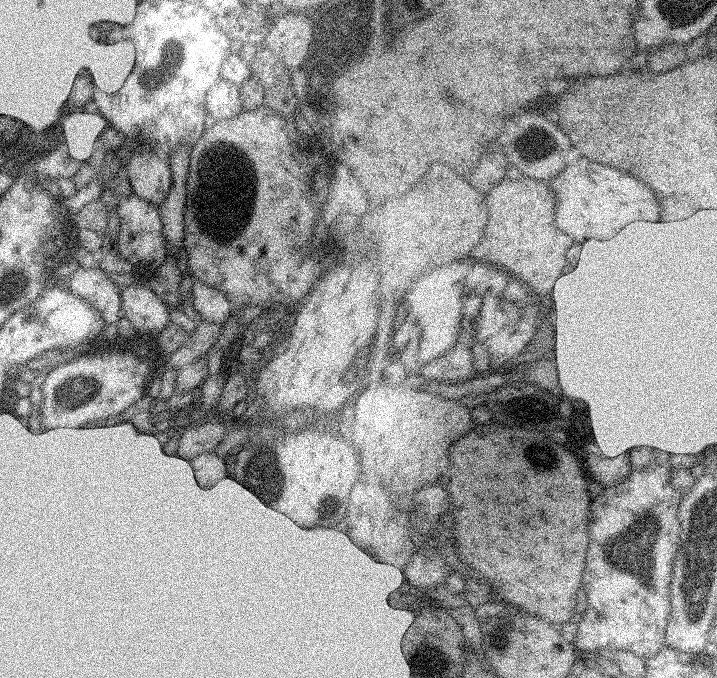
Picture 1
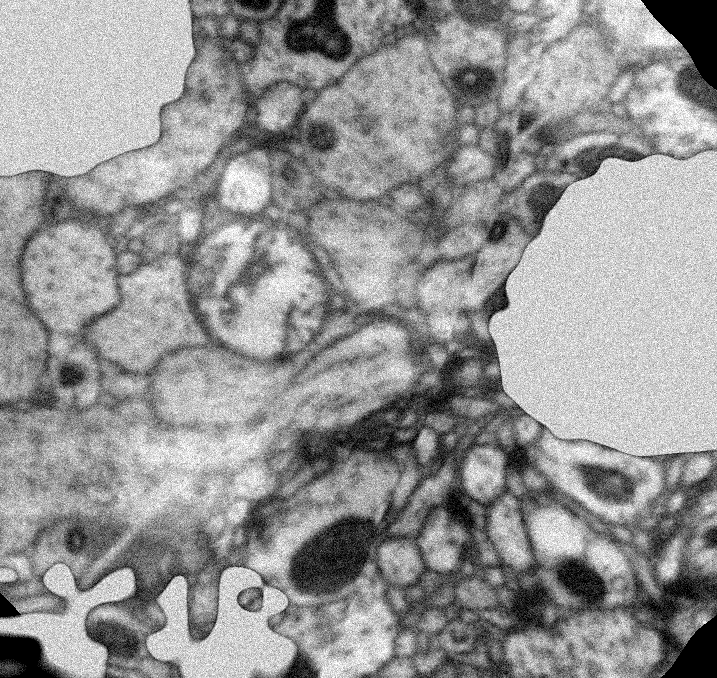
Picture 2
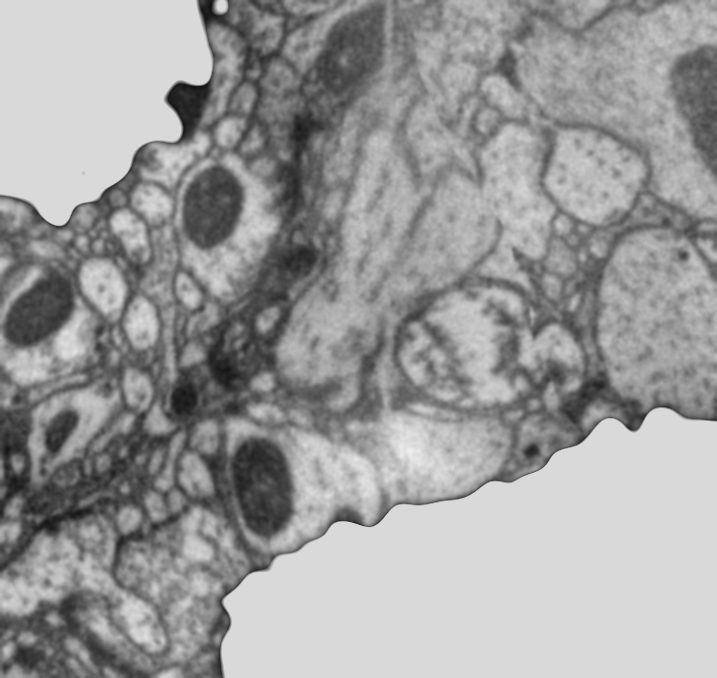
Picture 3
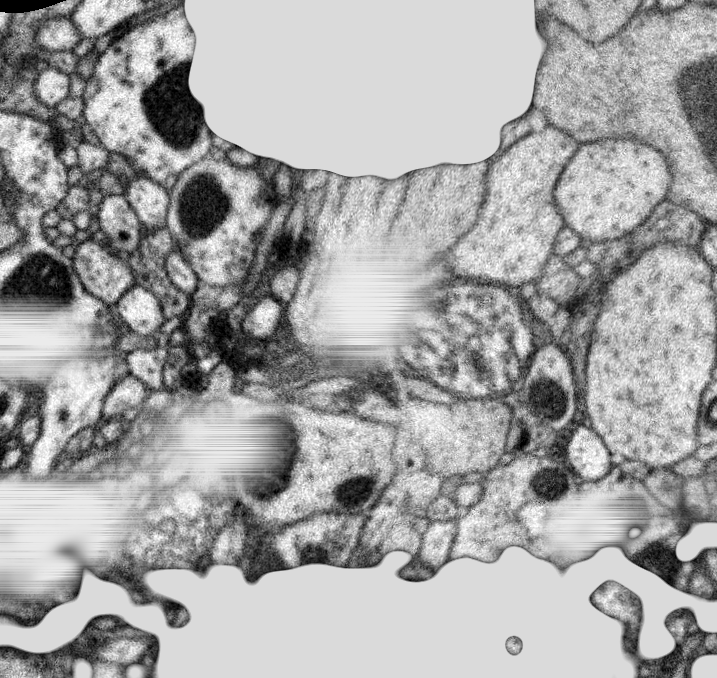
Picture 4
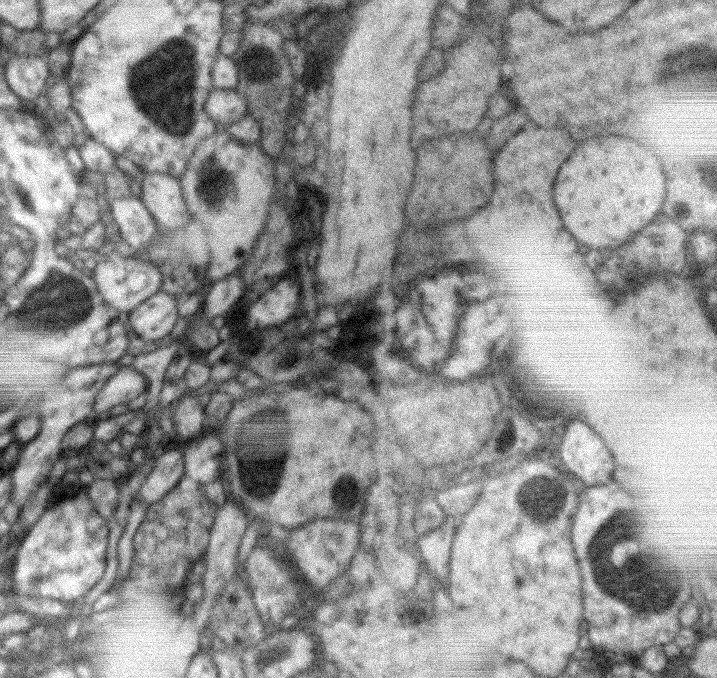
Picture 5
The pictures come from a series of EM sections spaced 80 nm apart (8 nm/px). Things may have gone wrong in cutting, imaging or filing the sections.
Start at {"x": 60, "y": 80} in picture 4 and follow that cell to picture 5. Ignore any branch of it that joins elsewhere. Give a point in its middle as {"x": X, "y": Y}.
{"x": 25, "y": 76}

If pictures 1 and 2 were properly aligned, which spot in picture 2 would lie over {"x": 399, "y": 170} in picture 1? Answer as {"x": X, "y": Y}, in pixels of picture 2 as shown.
{"x": 202, "y": 449}

